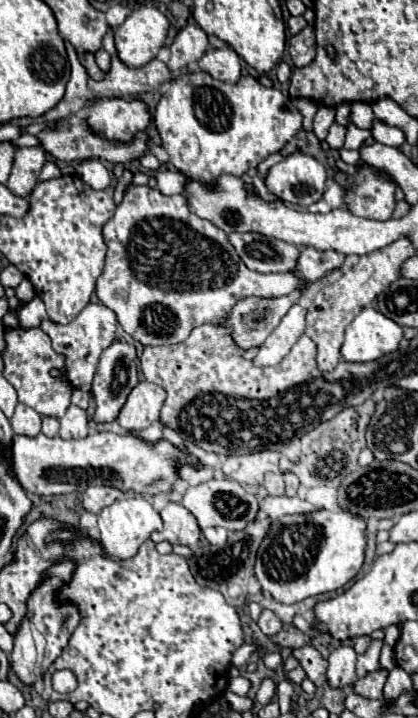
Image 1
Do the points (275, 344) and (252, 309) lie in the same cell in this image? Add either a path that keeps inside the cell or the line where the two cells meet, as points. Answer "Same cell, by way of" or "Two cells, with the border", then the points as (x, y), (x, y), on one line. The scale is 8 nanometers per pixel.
Two cells, with the border (260, 347), (265, 343), (269, 334), (281, 323), (283, 316), (287, 314), (289, 308), (293, 304), (298, 303)

